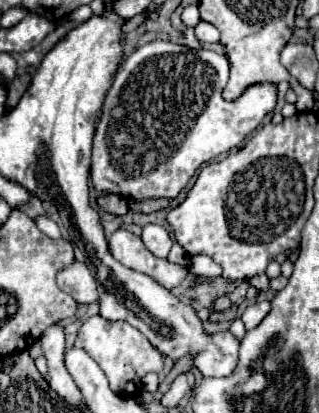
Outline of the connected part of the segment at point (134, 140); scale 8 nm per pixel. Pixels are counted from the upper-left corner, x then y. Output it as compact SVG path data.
M153 40L141 48L137 48L119 68L119 72L115 74L115 80L105 96L105 102L103 102L103 116L101 116L101 122L97 124L97 130L95 130L95 138L93 138L93 154L91 154L91 182L95 186L95 190L99 194L119 194L119 196L127 196L127 198L135 198L135 200L141 200L141 198L175 198L181 188L189 182L189 178L195 174L195 170L209 162L211 158L217 158L221 154L227 154L231 148L239 146L247 134L251 134L261 122L263 118L273 112L275 104L277 104L277 86L275 84L269 84L269 82L263 82L263 84L253 84L249 86L237 100L233 102L227 102L223 100L221 92L225 88L225 82L227 82L227 58L221 56L221 54L215 54L211 50L191 50L187 46L181 46L181 44L173 44L173 42L165 42L165 40Z

